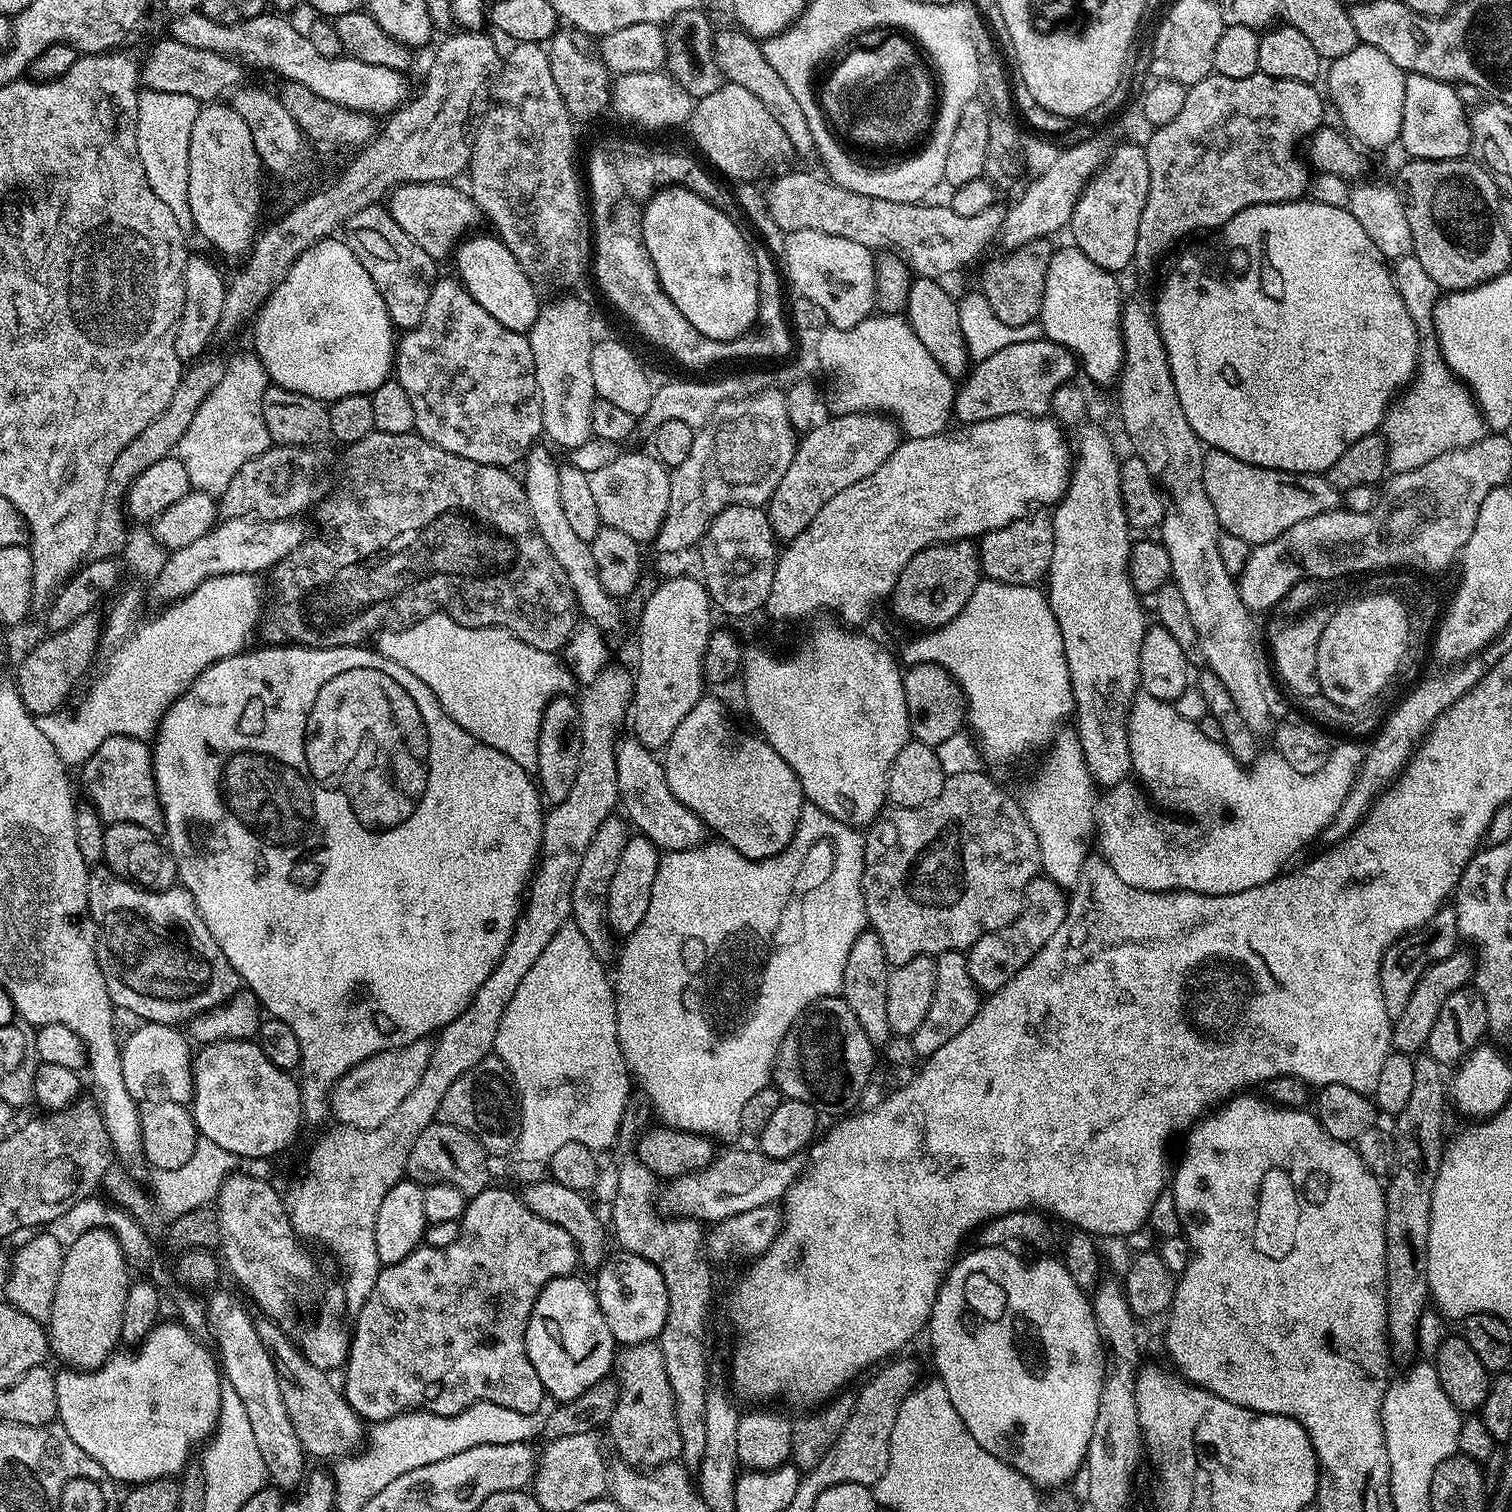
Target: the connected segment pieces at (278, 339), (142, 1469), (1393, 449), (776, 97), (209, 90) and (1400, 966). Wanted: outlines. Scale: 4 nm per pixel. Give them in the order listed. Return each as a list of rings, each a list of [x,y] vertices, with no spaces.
[[[336,239],[319,240],[317,244],[310,246],[301,256],[297,257],[280,283],[268,295],[268,300],[261,304],[260,311],[256,313],[254,323],[251,325],[251,328],[253,327],[253,345],[251,344],[251,347],[258,359],[261,360],[262,366],[265,367],[269,381],[272,381],[275,376],[280,376],[275,387],[285,388],[298,394],[304,394],[304,388],[308,388],[308,396],[315,400],[316,392],[312,392],[312,388],[356,388],[356,394],[371,394],[375,388],[382,386],[384,380],[389,379],[394,368],[394,336],[392,340],[394,325],[386,310],[386,302],[382,302],[382,294],[378,294],[378,286],[374,286],[370,274],[366,274],[366,266],[362,266],[362,262],[358,262],[358,258],[350,251],[343,239]]]
[[[174,1322],[174,1324],[164,1323],[157,1323],[156,1327],[150,1330],[148,1337],[139,1341],[137,1348],[140,1349],[137,1352],[122,1353],[123,1351],[121,1351],[119,1354],[114,1354],[101,1368],[96,1368],[93,1372],[78,1372],[76,1369],[69,1367],[56,1372],[56,1390],[58,1392],[56,1415],[58,1423],[66,1430],[66,1434],[70,1434],[70,1438],[74,1438],[74,1442],[78,1442],[78,1446],[82,1446],[82,1450],[86,1450],[86,1454],[90,1454],[90,1458],[94,1458],[94,1462],[98,1462],[98,1466],[102,1466],[102,1470],[106,1470],[108,1476],[124,1486],[135,1486],[145,1484],[151,1480],[179,1477],[180,1471],[183,1470],[188,1458],[197,1451],[195,1448],[199,1449],[212,1435],[216,1428],[216,1419],[219,1417],[222,1374],[218,1369],[217,1359],[211,1351],[208,1353],[206,1349],[199,1348],[196,1345],[197,1337],[180,1322]]]
[[[1414,254],[1403,256],[1396,260],[1392,266],[1395,285],[1405,303],[1406,310],[1410,313],[1410,318],[1415,322],[1417,332],[1422,335],[1419,358],[1416,363],[1416,373],[1412,377],[1411,383],[1401,393],[1401,396],[1389,407],[1388,413],[1380,427],[1381,435],[1387,445],[1388,466],[1393,473],[1409,472],[1424,466],[1438,455],[1449,453],[1450,450],[1462,449],[1466,446],[1474,445],[1483,440],[1487,435],[1488,427],[1484,421],[1484,416],[1480,408],[1473,399],[1472,393],[1465,387],[1463,381],[1457,380],[1450,371],[1448,363],[1440,352],[1440,345],[1437,337],[1432,335],[1435,329],[1435,308],[1439,303],[1440,289],[1437,283],[1423,269]]]
[[[736,26],[726,29],[725,32],[717,31],[714,36],[714,55],[725,81],[744,86],[751,94],[756,94],[759,101],[769,108],[770,114],[782,124],[783,130],[786,130],[790,145],[796,154],[813,151],[810,126],[806,122],[806,114],[802,114],[802,106],[798,106],[786,82],[782,82],[782,78],[778,76],[778,70],[774,70],[770,62],[766,62],[763,47],[753,37]]]
[[[171,38],[158,41],[145,54],[144,60],[142,56],[138,65],[140,68],[140,83],[147,91],[165,92],[166,94],[190,94],[190,98],[194,98],[197,102],[212,102],[222,97],[220,95],[223,92],[225,94],[231,93],[243,81],[240,79],[243,78],[245,72],[245,69],[229,56],[214,54],[210,50],[198,50],[194,46],[186,46],[182,42]]]
[[[1445,906],[1436,911],[1429,924],[1401,936],[1386,950],[1380,963],[1380,985],[1382,998],[1386,1002],[1386,1014],[1392,1021],[1398,1018],[1398,1014],[1402,1014],[1402,1010],[1406,1010],[1406,1002],[1410,1002],[1410,994],[1414,994],[1414,986],[1422,973],[1434,962],[1453,956],[1458,951],[1456,940],[1460,939],[1460,932],[1456,929],[1456,909]]]

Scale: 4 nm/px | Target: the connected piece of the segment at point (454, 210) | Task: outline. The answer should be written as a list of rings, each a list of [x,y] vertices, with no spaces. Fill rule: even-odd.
[[[452,182],[443,184],[398,184],[391,189],[386,207],[394,222],[426,250],[433,260],[443,261],[443,256],[451,257],[461,240],[465,239],[482,221],[480,207],[474,203],[471,195]]]

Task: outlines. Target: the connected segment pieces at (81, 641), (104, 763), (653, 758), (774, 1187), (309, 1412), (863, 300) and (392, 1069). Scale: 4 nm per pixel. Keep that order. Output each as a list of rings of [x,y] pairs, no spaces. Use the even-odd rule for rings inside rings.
[[[93,610],[82,614],[78,622],[66,626],[66,630],[45,635],[42,640],[19,661],[20,669],[14,672],[15,684],[22,702],[33,716],[51,716],[65,707],[64,699],[72,687],[84,676],[84,671],[98,654],[102,635],[102,616]]]
[[[111,736],[94,750],[94,754],[79,769],[80,780],[84,783],[84,792],[90,803],[100,815],[105,825],[118,822],[130,822],[142,826],[146,830],[157,834],[164,831],[164,812],[160,808],[160,799],[156,793],[156,779],[152,773],[152,750],[145,741],[133,736]]]
[[[635,738],[621,739],[616,746],[616,769],[618,770],[618,801],[624,808],[627,823],[639,835],[652,841],[657,849],[664,852],[677,852],[687,848],[699,848],[706,840],[706,829],[697,816],[670,790],[666,782],[664,765],[653,749],[647,748]],[[628,815],[628,816],[627,816]],[[636,827],[636,828],[635,828]]]
[[[732,1148],[721,1156],[720,1153],[713,1155],[712,1161],[702,1170],[669,1179],[665,1183],[668,1185],[662,1188],[662,1208],[673,1218],[699,1220],[708,1226],[718,1224],[726,1218],[734,1218],[734,1214],[783,1201],[805,1167],[805,1157],[800,1154],[775,1160],[759,1150],[747,1152],[744,1148]]]
[[[260,1316],[255,1321],[258,1338],[266,1346],[275,1364],[286,1412],[305,1453],[311,1457],[332,1456],[331,1458],[343,1458],[355,1453],[363,1445],[366,1430],[363,1419],[349,1405],[343,1391],[332,1384],[329,1373],[306,1359],[293,1339],[291,1342],[288,1338],[285,1333],[287,1331],[275,1320]]]
[[[809,228],[791,229],[785,236],[782,268],[790,288],[792,283],[793,293],[821,306],[826,311],[829,325],[836,329],[853,329],[873,315],[877,284],[873,249],[838,235]]]
[[[427,1039],[416,1040],[407,1048],[397,1048],[379,1052],[354,1066],[330,1089],[330,1112],[337,1116],[339,1123],[346,1128],[374,1130],[402,1106],[402,1098],[418,1086],[418,1078],[426,1070],[432,1057],[432,1044]]]

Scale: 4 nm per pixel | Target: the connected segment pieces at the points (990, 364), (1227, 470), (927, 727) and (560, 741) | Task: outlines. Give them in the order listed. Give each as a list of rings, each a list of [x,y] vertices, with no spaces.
[[[1041,338],[1018,342],[979,361],[956,390],[955,419],[961,425],[977,424],[1003,416],[1043,416],[1052,407],[1052,395],[1078,372],[1075,352]]]
[[[1215,450],[1205,455],[1202,482],[1210,502],[1214,502],[1214,514],[1218,514],[1221,529],[1253,546],[1278,538],[1278,534],[1298,526],[1298,522],[1306,522],[1306,518],[1335,512],[1342,504],[1340,489],[1331,484],[1327,475],[1256,468]]]
[[[913,664],[904,672],[904,689],[906,690],[906,706],[912,727],[912,736],[931,748],[937,748],[946,738],[954,738],[956,732],[961,731],[966,724],[966,701],[964,692],[949,676],[942,666],[937,664]]]
[[[571,695],[555,696],[542,714],[538,730],[538,770],[534,773],[543,799],[555,806],[566,802],[570,790],[578,778],[582,758],[582,722],[580,705]]]

